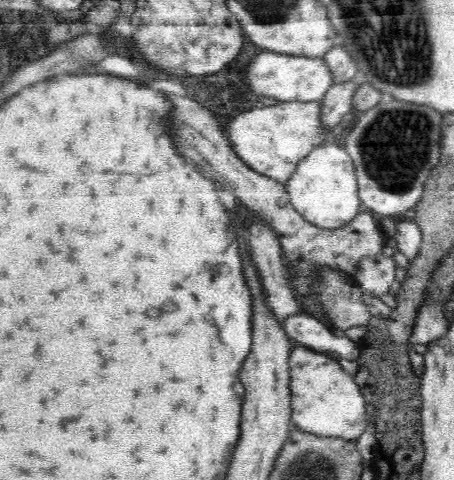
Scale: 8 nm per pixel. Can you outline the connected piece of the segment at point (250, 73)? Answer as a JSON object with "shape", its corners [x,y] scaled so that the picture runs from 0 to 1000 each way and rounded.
{"shape":[[[577,108],[546,138],[540,156],[540,177],[559,196],[579,196],[584,202],[604,202],[623,213],[700,213],[714,196],[738,175],[729,146],[722,144],[711,121],[628,115],[610,108]]]}

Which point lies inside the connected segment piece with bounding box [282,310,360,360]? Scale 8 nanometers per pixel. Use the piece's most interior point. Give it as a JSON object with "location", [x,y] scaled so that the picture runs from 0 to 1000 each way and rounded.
{"location":[672,688]}

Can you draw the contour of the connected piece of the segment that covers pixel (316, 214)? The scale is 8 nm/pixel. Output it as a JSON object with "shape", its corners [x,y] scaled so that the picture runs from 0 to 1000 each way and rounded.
{"shape":[[[714,296],[652,342],[650,358],[626,381],[639,425],[672,460],[700,475],[753,475],[797,440],[782,346],[756,302]]]}

